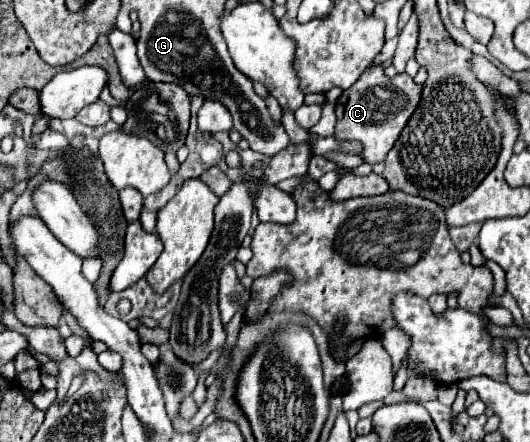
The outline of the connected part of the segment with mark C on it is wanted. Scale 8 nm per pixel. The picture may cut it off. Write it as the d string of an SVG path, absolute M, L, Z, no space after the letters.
M371 65L335 105L337 141L359 141L363 151L359 153L365 163L375 165L385 161L393 143L397 141L401 129L409 121L413 109L421 99L421 85L417 85L407 73L399 73L395 79L389 79L381 65Z

